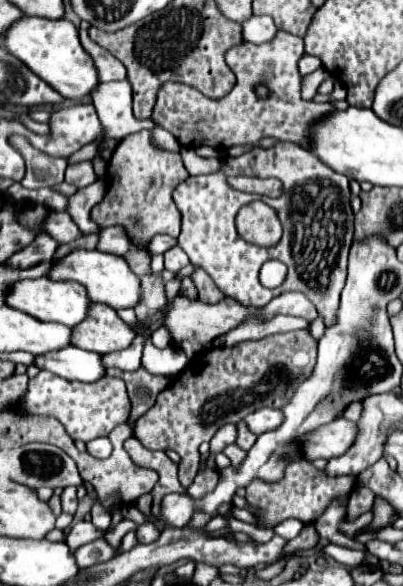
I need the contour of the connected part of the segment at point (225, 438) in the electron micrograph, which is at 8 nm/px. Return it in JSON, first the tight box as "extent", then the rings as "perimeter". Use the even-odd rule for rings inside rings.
{"extent":[207,424,237,470],"perimeter":[[[225,424],[225,426],[221,426],[221,428],[217,430],[217,434],[211,438],[211,452],[209,452],[210,456],[207,459],[207,466],[210,469],[214,470],[216,467],[214,458],[217,452],[221,452],[225,446],[229,446],[229,444],[235,442],[235,434],[237,434],[235,424]]]}

